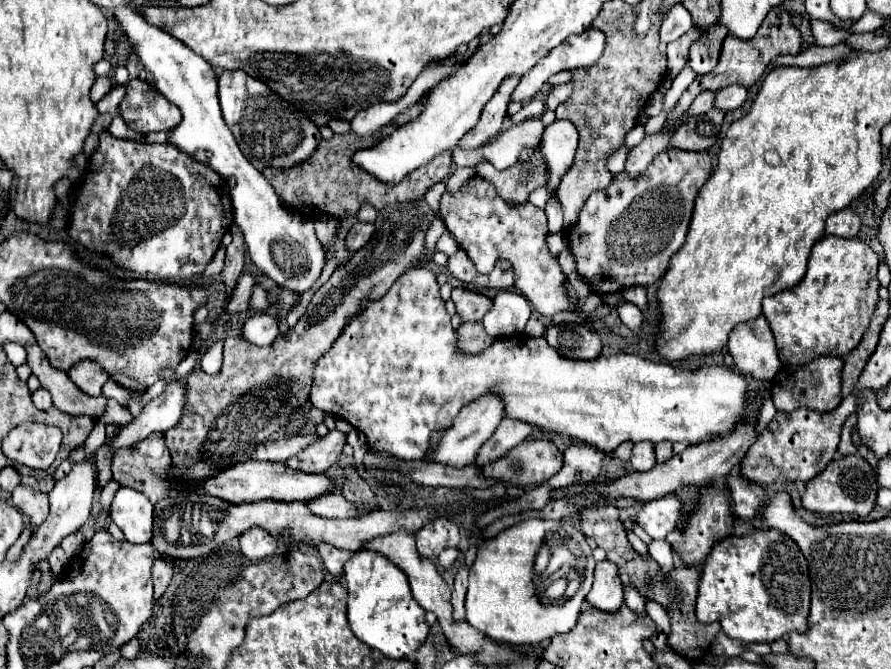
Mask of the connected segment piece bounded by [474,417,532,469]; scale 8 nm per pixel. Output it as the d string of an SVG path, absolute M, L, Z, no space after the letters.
M504 417L504 421L494 431L494 435L480 447L480 451L474 459L474 465L478 469L482 469L482 467L502 459L510 449L514 449L516 445L526 441L530 437L530 433L532 433L532 425L528 425L526 421Z

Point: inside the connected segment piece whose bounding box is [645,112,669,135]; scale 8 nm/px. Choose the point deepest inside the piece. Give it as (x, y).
(653, 124)

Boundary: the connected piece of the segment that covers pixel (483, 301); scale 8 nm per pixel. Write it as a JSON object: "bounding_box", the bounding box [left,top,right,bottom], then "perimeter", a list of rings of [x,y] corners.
{"bounding_box":[452,287,492,321],"perimeter":[[[462,287],[452,289],[452,301],[462,321],[480,321],[480,317],[492,305],[492,299],[488,299],[486,295],[480,295],[470,289],[462,289]]]}

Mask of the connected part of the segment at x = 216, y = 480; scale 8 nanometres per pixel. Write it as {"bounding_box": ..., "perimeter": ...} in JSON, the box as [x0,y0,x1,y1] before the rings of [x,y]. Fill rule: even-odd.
{"bounding_box":[208,461,336,503],"perimeter":[[[242,461],[240,465],[234,465],[232,469],[226,469],[220,473],[220,477],[212,477],[208,485],[208,495],[220,497],[228,503],[256,503],[262,499],[274,499],[274,501],[310,501],[328,493],[336,491],[336,479],[324,475],[324,473],[300,473],[286,469],[282,463],[268,463],[268,461]]]}

